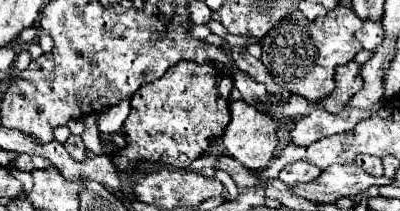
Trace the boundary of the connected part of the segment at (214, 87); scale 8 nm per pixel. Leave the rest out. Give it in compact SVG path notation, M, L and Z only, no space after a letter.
M181 61L173 69L169 69L157 83L149 83L137 91L131 99L131 113L123 125L123 135L127 141L125 149L119 149L119 153L113 155L113 163L117 169L131 173L135 161L151 161L151 163L163 163L173 165L177 169L187 169L197 157L207 153L211 141L219 135L223 135L225 127L231 121L229 113L229 99L225 99L219 91L219 81L223 73L217 71L213 63L193 63L193 61Z

